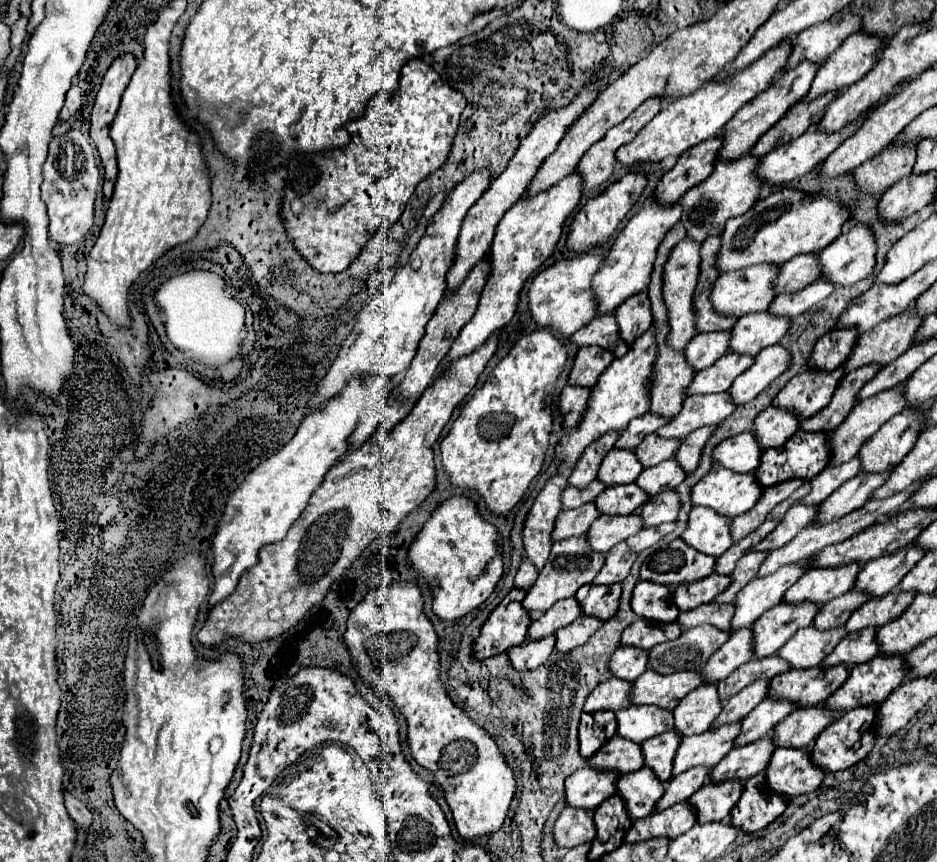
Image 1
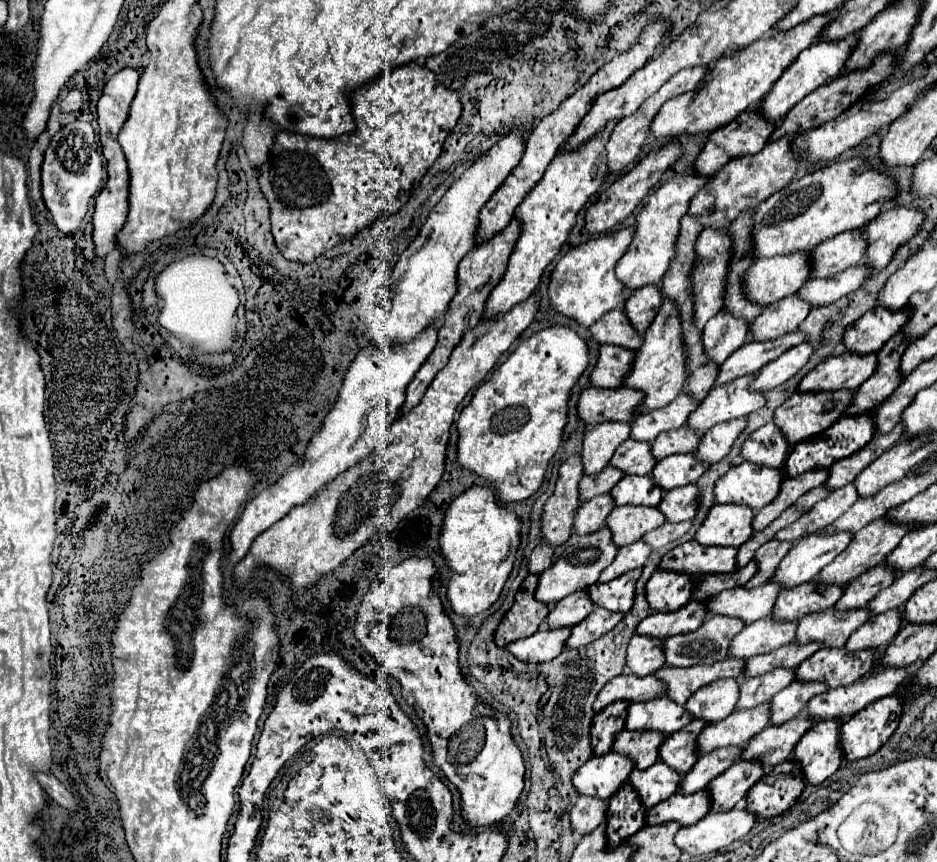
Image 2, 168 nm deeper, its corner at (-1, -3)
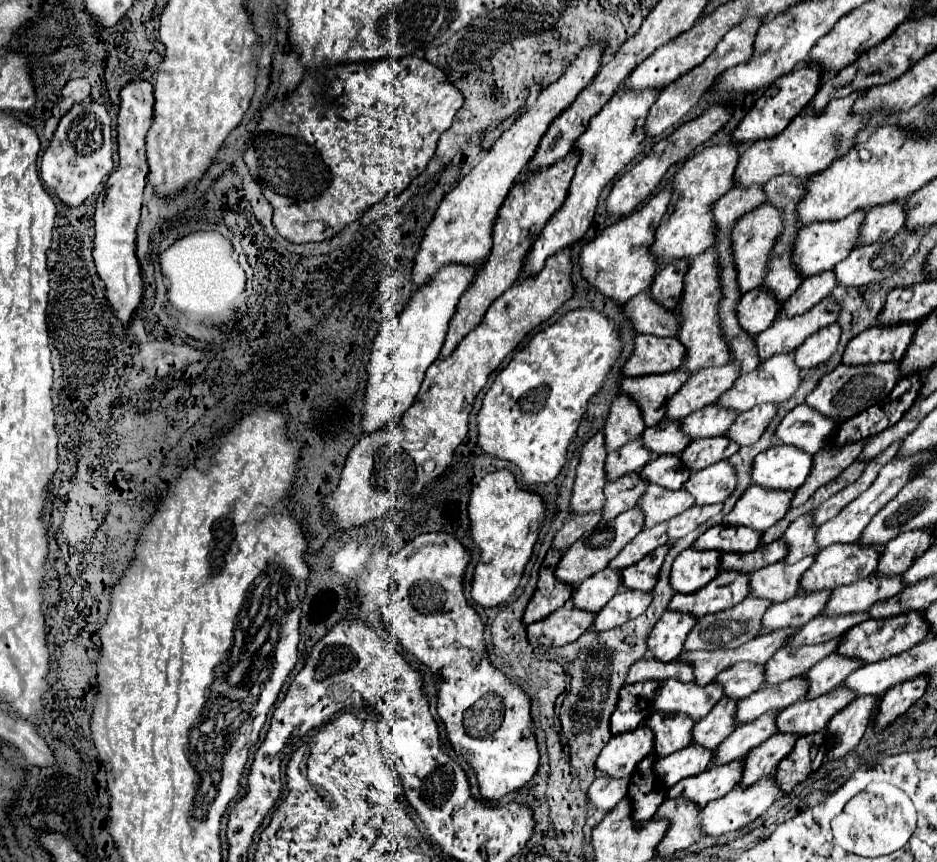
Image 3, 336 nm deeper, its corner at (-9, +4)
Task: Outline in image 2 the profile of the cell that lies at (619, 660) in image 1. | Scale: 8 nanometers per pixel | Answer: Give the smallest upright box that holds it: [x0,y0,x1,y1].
[626,635,666,677]

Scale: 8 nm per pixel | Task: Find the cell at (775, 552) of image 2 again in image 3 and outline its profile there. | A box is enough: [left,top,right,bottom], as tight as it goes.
[784,514,820,564]

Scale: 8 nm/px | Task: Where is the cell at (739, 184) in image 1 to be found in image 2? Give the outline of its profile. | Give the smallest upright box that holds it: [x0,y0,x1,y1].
[688,137,796,229]

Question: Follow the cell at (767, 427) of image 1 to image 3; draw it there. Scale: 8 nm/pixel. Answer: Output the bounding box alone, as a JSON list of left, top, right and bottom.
[806,362,900,420]

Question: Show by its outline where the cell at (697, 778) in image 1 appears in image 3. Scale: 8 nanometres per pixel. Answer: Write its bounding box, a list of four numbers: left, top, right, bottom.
[714,712,778,764]

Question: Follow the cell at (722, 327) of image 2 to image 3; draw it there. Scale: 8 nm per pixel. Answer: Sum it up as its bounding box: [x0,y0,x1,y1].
[738,288,782,336]

